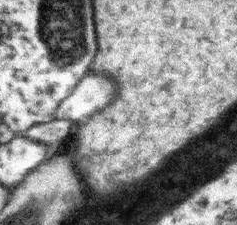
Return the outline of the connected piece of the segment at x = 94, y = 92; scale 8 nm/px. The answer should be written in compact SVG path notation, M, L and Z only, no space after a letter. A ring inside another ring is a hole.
M88 73L88 77L83 79L76 91L60 105L56 120L72 120L79 124L82 119L104 109L104 105L114 99L116 87L118 85L112 79Z

